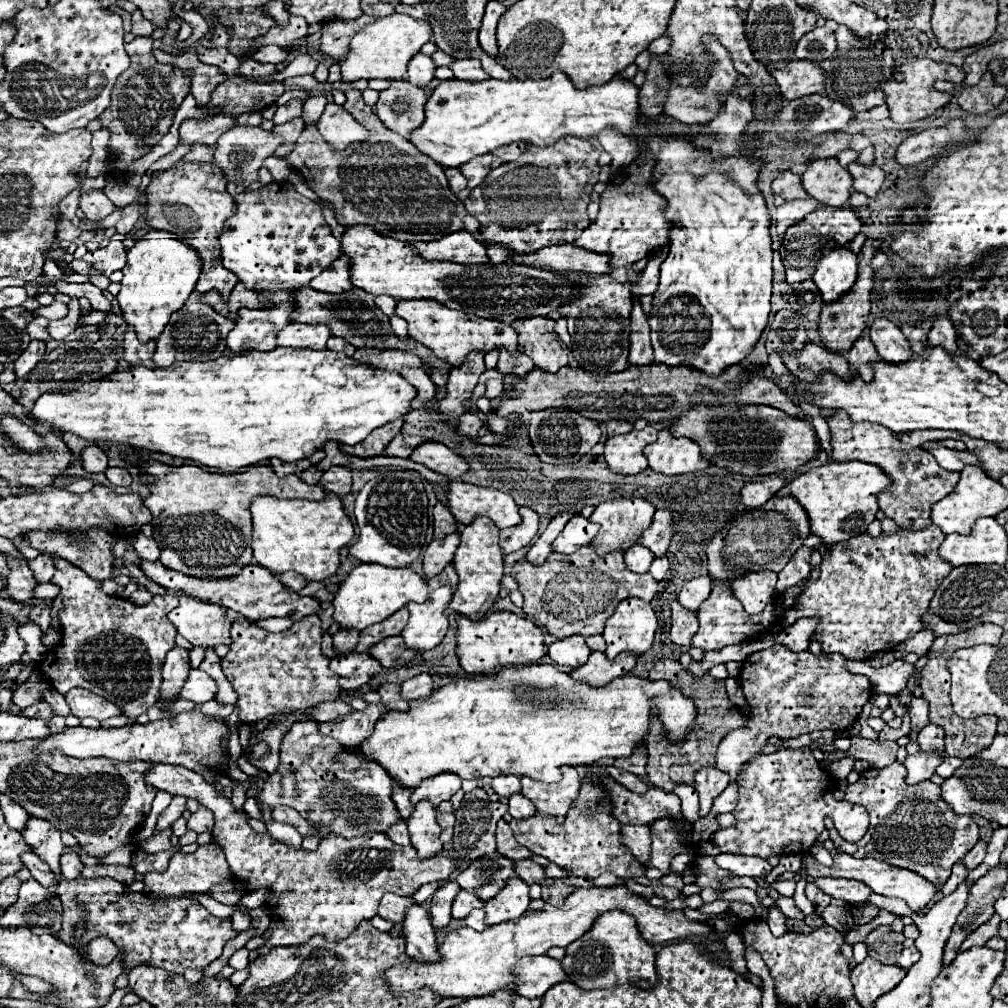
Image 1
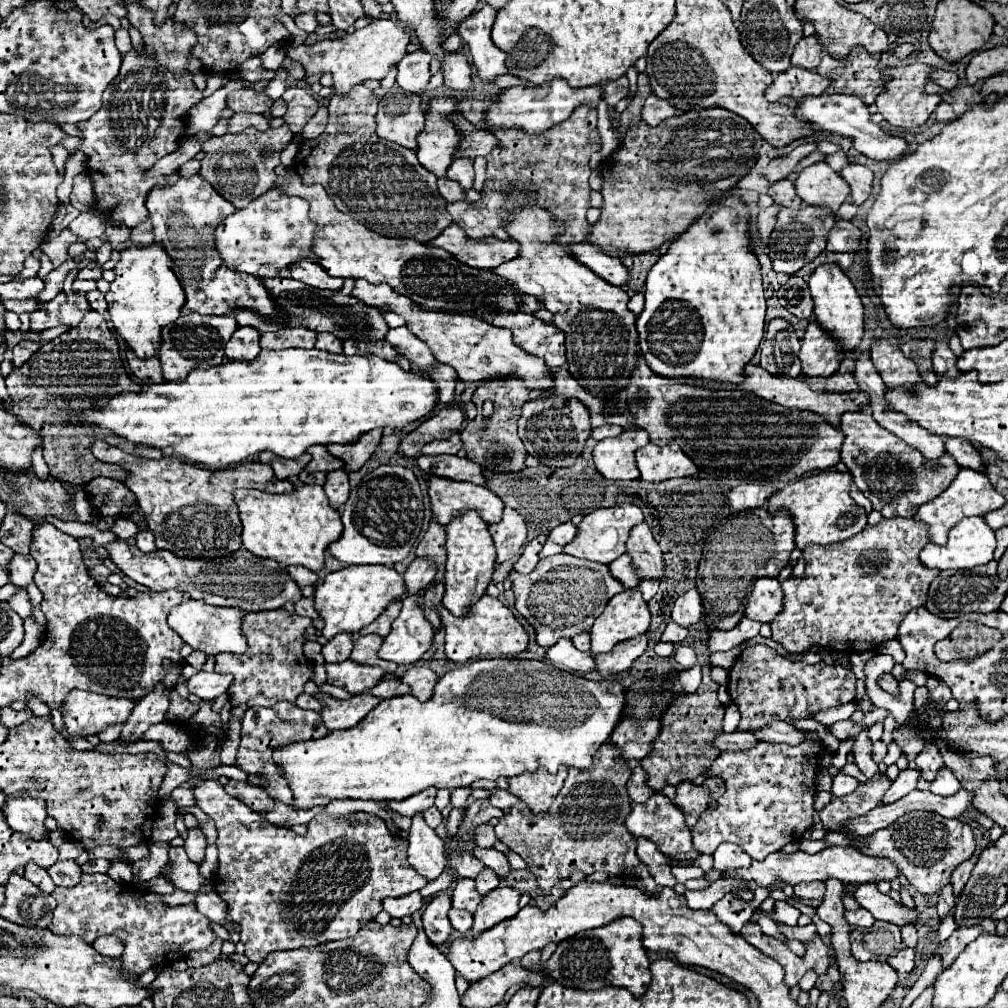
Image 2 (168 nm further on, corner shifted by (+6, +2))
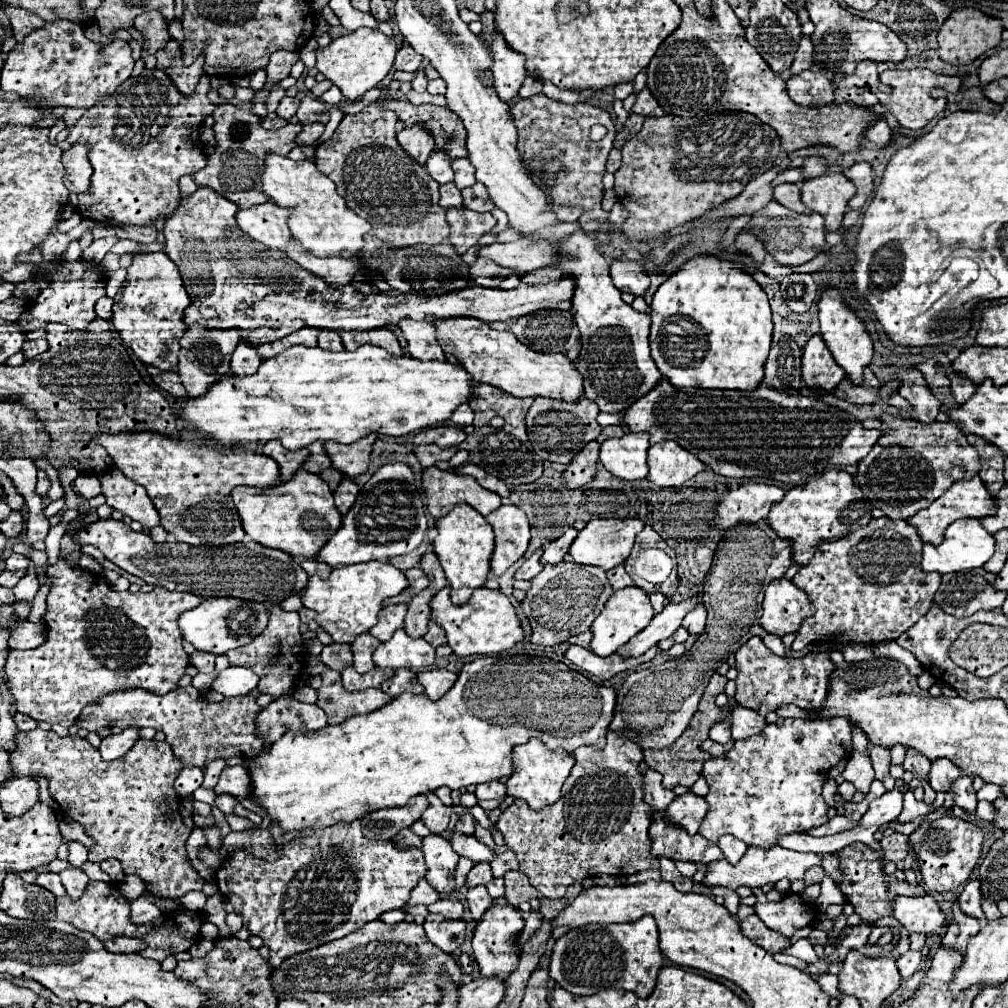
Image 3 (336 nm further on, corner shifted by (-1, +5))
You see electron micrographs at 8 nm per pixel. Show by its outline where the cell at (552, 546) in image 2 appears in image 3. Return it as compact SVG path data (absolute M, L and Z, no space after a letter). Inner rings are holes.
M569 527L559 539L547 543L545 549L543 549L541 563L545 565L545 563L559 563L559 561L563 561L563 555L567 553L567 549L569 549L569 545L573 543L573 539L577 537L577 533L579 533L579 531L577 531L575 527Z

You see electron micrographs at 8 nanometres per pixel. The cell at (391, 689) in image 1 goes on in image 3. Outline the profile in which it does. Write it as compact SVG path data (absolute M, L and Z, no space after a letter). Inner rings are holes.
M397 669L395 675L381 685L381 689L391 697L397 697L401 693L423 693L423 687L417 681L417 675L409 669Z

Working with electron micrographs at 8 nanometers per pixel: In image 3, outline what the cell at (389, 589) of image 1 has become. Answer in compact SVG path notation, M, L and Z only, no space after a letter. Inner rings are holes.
M367 561L359 565L347 565L333 569L329 579L309 577L305 591L301 593L303 605L319 613L315 619L327 633L331 633L335 643L353 643L361 633L369 631L377 619L379 611L383 609L383 601L387 597L399 595L405 587L409 587L407 577L393 567L391 563L381 561Z

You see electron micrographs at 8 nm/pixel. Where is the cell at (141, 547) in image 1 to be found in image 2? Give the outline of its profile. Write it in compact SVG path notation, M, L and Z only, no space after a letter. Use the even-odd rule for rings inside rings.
M142 530L136 534L136 544L140 546L142 552L152 552L156 550L156 544L154 544L154 534L150 530Z

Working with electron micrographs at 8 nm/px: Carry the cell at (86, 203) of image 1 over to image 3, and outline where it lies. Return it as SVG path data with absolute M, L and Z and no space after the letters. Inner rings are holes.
M77 143L63 153L63 165L67 169L65 185L71 193L77 193L77 195L89 191L89 183L93 175L93 167L87 159L87 151L89 151L89 145Z

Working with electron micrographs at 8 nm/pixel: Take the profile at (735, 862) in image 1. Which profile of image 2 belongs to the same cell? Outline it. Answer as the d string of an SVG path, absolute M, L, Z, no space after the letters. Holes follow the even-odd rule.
M730 842L720 844L712 858L714 858L714 868L720 872L724 872L728 868L746 868L752 864L752 858L742 848L738 848L736 844L730 844Z

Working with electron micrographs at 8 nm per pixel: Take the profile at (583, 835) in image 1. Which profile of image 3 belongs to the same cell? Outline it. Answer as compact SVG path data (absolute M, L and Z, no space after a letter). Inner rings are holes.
M609 731L607 733L607 745L603 749L595 749L595 747L581 747L573 753L575 757L575 765L573 765L573 771L569 775L569 779L565 781L563 785L563 795L557 803L541 809L541 811L533 811L523 799L515 799L499 817L497 821L497 829L503 833L505 837L505 845L509 849L515 851L517 859L519 859L519 871L523 871L529 879L531 879L531 885L543 893L545 897L551 897L551 899L557 899L557 897L565 897L565 891L571 883L575 881L581 881L585 877L591 877L591 875L601 875L601 873L609 873L609 875L633 875L633 873L639 873L643 869L659 869L659 859L651 855L651 839L649 839L649 825L651 825L651 813L653 813L653 807L645 805L643 803L643 789L641 789L641 783L643 783L643 777L639 773L639 763L643 761L643 751L641 747L637 747L637 743L633 743L631 739L625 739L625 735L617 735L615 731Z

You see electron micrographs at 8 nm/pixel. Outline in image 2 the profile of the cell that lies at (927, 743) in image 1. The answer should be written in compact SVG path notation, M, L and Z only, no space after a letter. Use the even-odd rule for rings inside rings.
M926 746L918 756L916 756L916 764L922 770L922 778L932 782L936 778L936 772L944 766L944 760L940 756L940 750L936 746Z

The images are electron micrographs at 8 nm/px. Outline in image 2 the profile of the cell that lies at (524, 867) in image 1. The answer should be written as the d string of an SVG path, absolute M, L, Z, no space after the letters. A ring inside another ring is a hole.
M476 846L472 852L474 852L474 856L476 856L484 866L492 868L500 878L504 878L504 876L510 872L508 858L506 858L502 852L498 852L498 850L494 850L494 848L478 848L478 846Z

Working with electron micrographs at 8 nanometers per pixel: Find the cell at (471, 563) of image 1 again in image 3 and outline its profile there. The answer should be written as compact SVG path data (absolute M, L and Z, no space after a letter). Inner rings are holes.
M459 503L453 511L441 519L437 519L437 537L433 541L433 551L437 553L441 567L451 585L451 601L455 605L465 605L475 589L483 587L489 575L489 559L493 557L493 527L489 527L487 519L473 511L473 507Z

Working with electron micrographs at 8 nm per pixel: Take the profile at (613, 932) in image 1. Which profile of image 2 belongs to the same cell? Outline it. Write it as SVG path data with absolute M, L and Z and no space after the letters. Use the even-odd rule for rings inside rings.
M618 918L602 928L594 928L582 936L560 942L546 962L546 976L568 988L600 990L606 986L618 986L630 990L632 996L642 998L650 986L648 968L650 958L642 946L642 924L634 918Z

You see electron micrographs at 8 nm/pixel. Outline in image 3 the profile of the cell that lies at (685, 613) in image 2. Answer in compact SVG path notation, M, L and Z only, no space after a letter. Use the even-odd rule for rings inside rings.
M697 603L697 607L693 611L689 611L689 615L685 615L683 619L683 627L691 633L691 635L699 635L705 629L705 619L707 619L707 611L703 607L703 603Z

